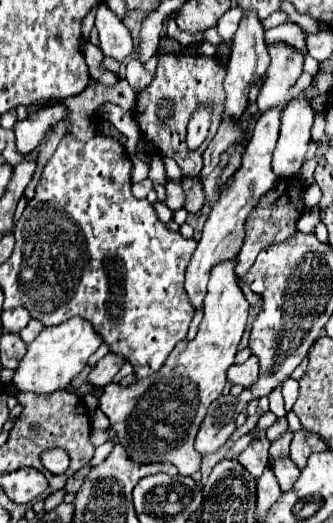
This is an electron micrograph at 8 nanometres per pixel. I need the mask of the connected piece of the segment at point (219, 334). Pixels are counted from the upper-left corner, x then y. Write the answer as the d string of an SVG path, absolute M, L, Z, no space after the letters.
M233 258L211 270L205 316L193 340L181 340L155 376L137 380L127 388L121 384L103 388L99 408L109 418L117 442L127 450L127 456L135 464L169 462L185 476L191 476L201 466L201 454L193 446L195 436L209 404L219 398L225 388L227 368L233 364L249 312L249 304L233 272L235 262L237 260Z

